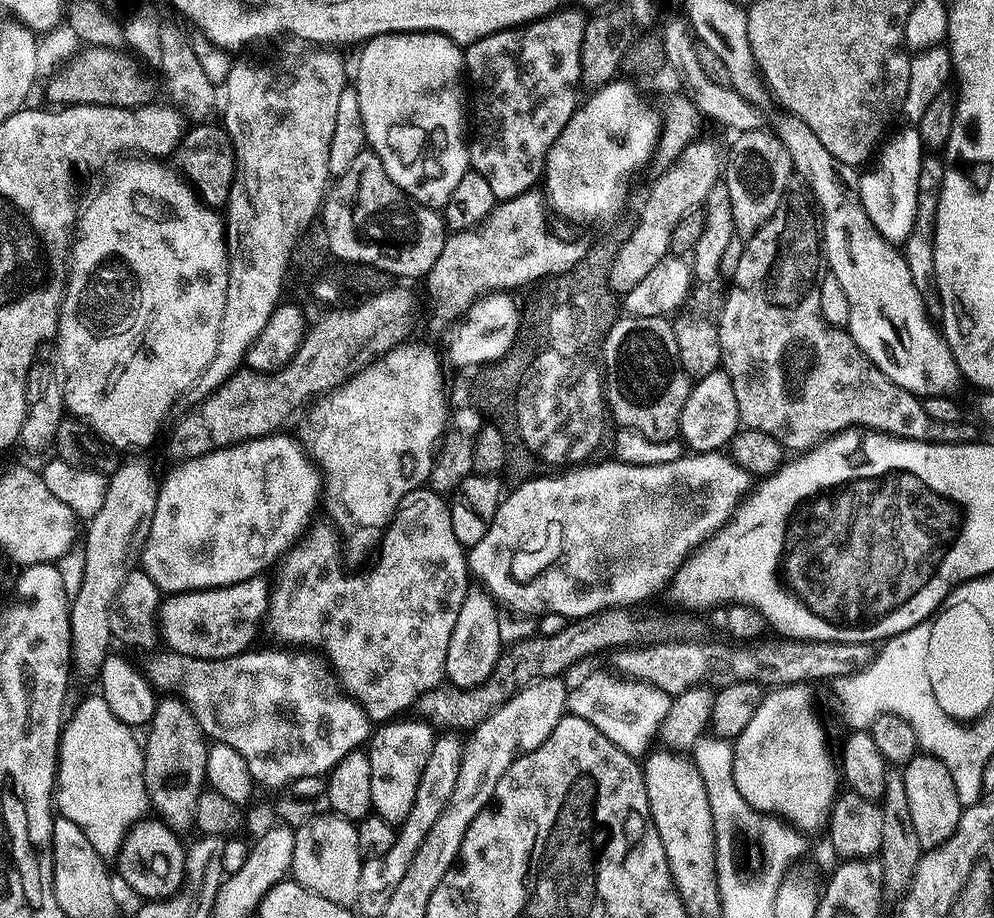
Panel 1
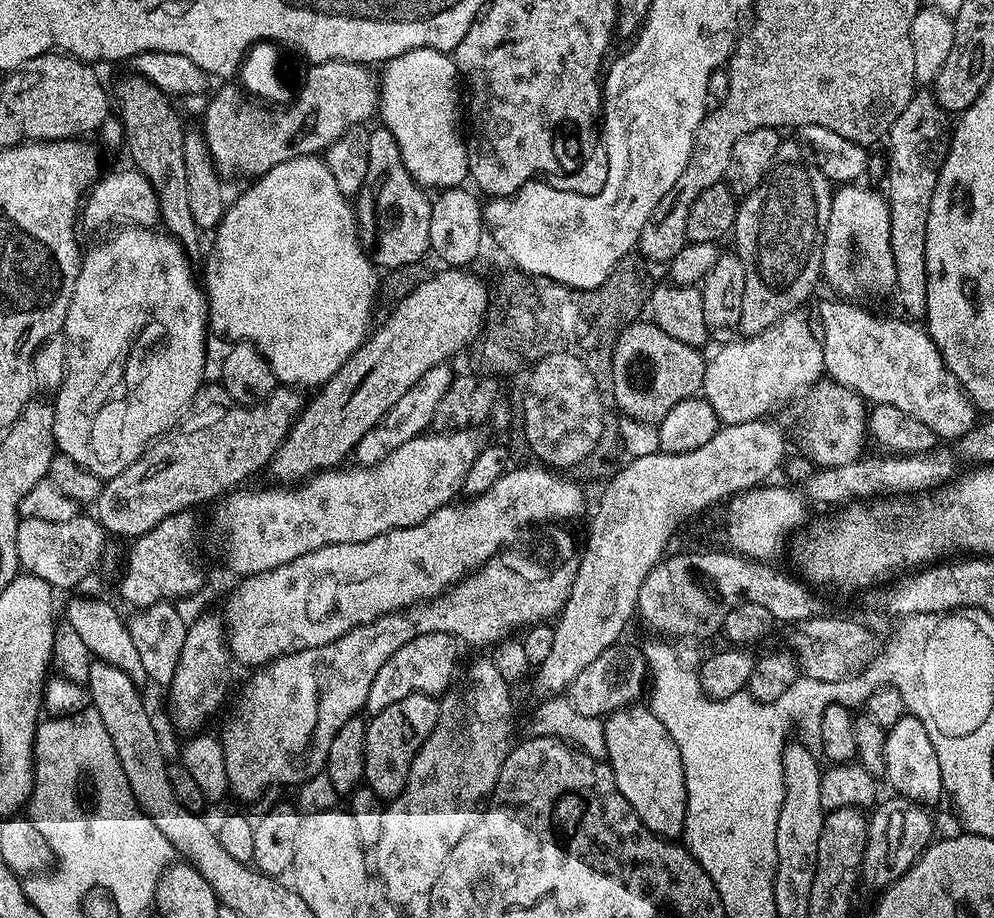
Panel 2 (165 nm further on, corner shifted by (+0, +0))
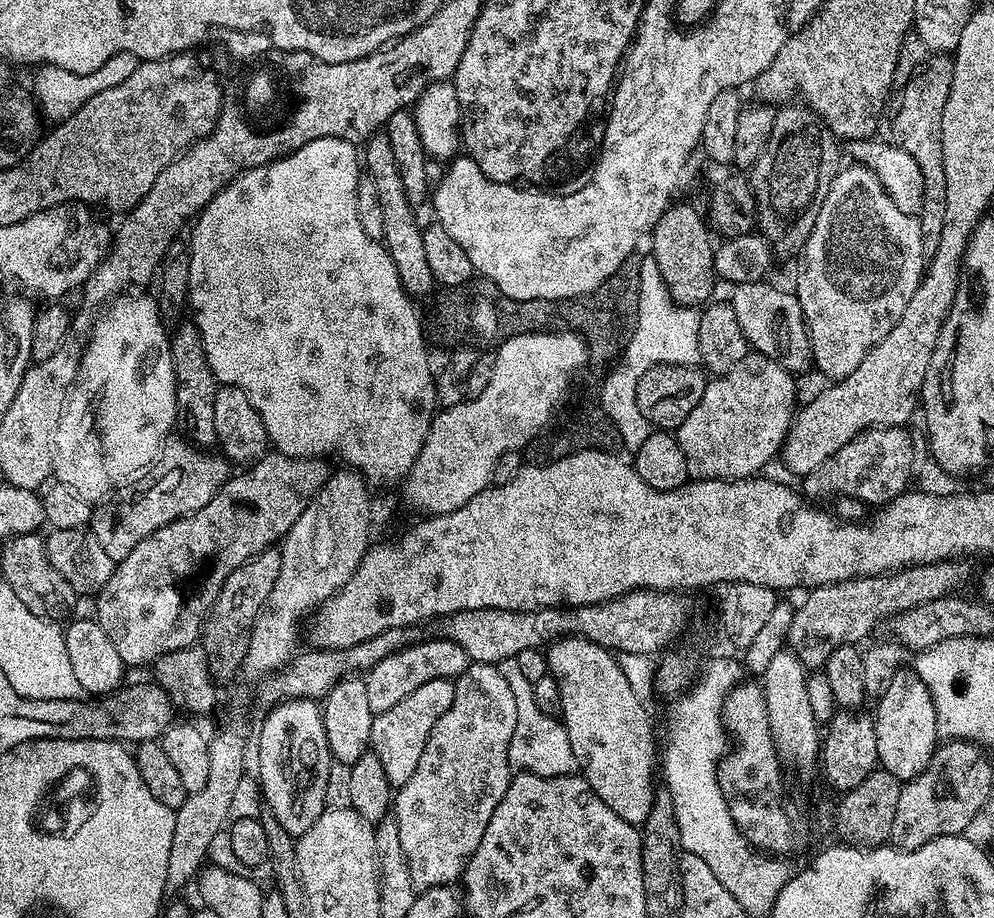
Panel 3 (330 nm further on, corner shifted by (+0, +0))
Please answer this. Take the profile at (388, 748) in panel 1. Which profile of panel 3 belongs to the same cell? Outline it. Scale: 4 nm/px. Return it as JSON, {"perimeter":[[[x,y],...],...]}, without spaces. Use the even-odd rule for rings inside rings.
{"perimeter":[[[435,680],[418,686],[414,694],[406,694],[402,702],[394,702],[390,710],[382,710],[375,713],[372,718],[372,742],[370,750],[382,762],[382,770],[386,772],[386,778],[393,789],[398,790],[406,782],[418,767],[418,758],[422,758],[422,750],[430,738],[430,730],[450,710],[450,706],[456,697],[456,686],[450,680]]]}

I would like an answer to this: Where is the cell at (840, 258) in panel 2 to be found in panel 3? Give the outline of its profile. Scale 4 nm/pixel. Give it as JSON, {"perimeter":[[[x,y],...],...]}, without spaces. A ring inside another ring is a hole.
{"perimeter":[[[855,162],[849,165],[849,168],[841,167],[837,171],[818,210],[814,226],[798,256],[800,269],[796,272],[794,285],[812,345],[811,363],[832,382],[853,374],[868,352],[894,329],[910,298],[918,290],[926,262],[919,219],[902,214],[902,210],[894,206],[890,194],[886,194],[872,171]]]}

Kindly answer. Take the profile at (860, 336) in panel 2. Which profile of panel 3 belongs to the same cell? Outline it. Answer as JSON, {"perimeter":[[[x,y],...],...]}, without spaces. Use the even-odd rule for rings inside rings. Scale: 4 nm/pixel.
{"perimeter":[[[769,282],[754,284],[738,284],[731,289],[730,303],[738,318],[738,326],[742,326],[742,334],[746,334],[748,347],[753,353],[771,356],[779,360],[789,372],[799,374],[810,368],[812,345],[808,339],[808,327],[804,325],[802,306],[798,302],[795,291],[783,292]]]}

